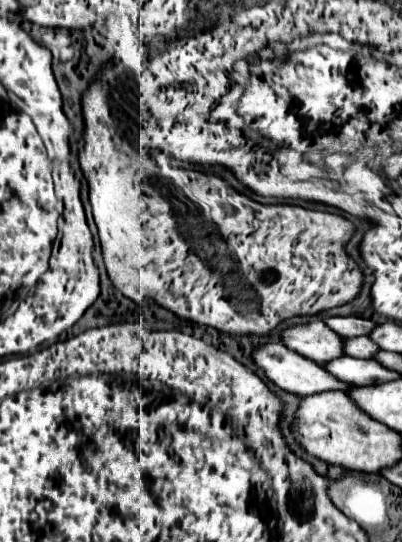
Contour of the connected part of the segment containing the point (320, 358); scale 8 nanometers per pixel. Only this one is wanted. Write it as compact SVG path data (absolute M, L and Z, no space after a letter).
M321 320L287 328L283 332L283 344L319 364L343 356L343 338L331 332L331 328Z

